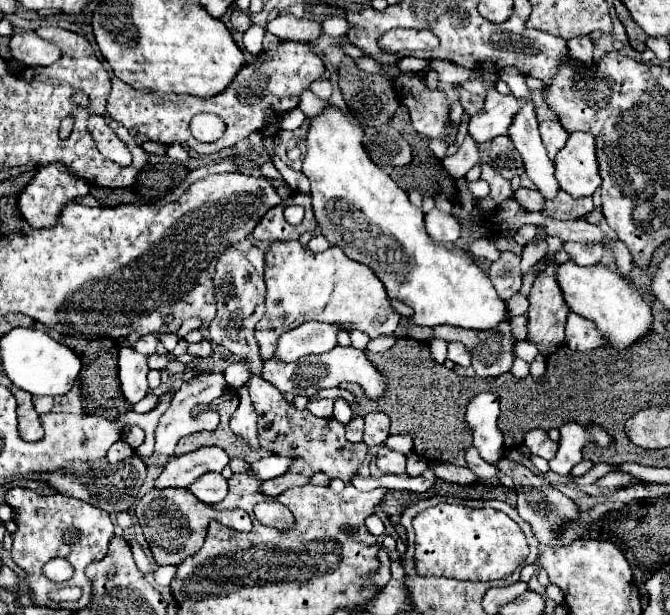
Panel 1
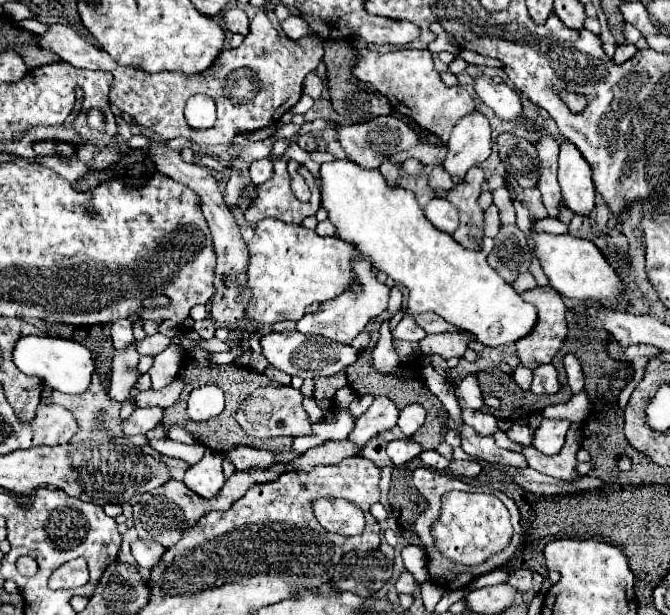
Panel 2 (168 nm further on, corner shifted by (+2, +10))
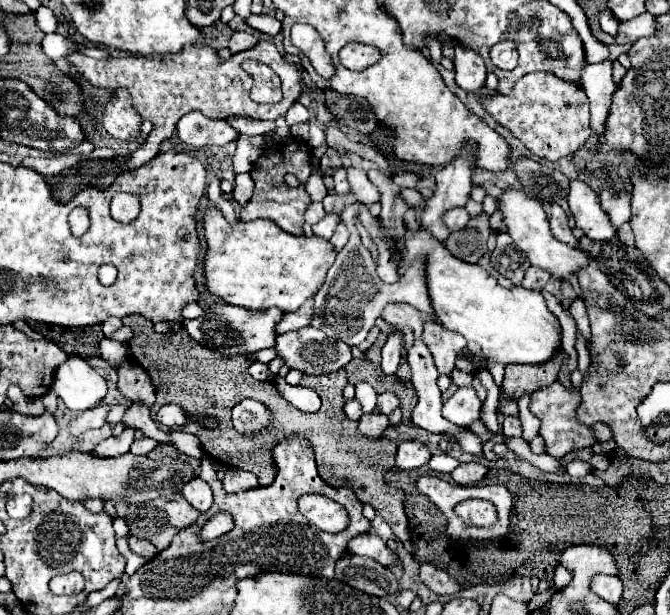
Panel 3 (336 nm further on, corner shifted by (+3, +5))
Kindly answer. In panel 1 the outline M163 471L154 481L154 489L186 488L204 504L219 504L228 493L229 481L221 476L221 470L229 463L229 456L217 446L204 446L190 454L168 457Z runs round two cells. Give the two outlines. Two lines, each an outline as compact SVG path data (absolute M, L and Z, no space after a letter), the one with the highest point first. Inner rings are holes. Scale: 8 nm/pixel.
M204 446L190 454L168 457L163 471L154 481L154 489L186 488L207 472L220 472L229 463L229 456L217 446Z
M207 472L192 482L186 490L204 504L219 504L228 493L229 481L220 472Z

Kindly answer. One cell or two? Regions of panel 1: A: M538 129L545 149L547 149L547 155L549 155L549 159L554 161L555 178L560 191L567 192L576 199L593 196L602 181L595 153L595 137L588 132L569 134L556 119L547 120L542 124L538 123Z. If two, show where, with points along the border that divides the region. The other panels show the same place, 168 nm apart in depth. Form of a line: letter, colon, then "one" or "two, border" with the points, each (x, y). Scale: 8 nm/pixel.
A: two, border (569, 134), (564, 146), (554, 156), (554, 161)

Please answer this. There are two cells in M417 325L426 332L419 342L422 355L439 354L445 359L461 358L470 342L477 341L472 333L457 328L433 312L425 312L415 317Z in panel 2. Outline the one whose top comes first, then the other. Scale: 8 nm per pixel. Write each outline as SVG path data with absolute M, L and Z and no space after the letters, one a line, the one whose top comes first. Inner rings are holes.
M433 312L422 313L415 317L415 321L417 321L417 325L422 328L426 334L457 332L467 336L470 342L477 341L477 337L475 337L472 333L462 330L462 328L457 328L457 326L447 322L447 320L444 320L441 316L434 314Z
M457 332L426 334L419 342L422 355L439 354L445 359L461 358L468 348L469 338Z

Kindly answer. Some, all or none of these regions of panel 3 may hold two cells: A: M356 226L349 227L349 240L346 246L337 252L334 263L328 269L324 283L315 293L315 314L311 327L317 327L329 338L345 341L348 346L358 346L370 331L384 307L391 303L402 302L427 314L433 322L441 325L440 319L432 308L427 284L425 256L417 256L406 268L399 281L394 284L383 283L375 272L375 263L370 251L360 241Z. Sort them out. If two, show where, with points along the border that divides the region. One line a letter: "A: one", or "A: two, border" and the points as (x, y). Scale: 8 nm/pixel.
A: one

